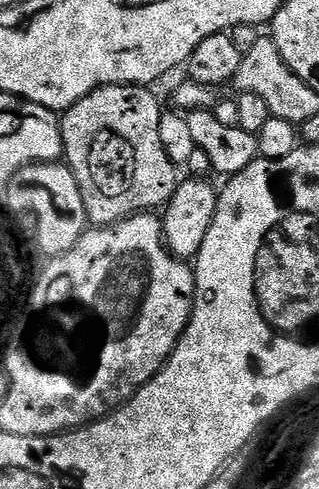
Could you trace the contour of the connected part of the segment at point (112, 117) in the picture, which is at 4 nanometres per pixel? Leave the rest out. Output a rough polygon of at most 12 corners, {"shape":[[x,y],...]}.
{"shape":[[148,86],[63,111],[93,227],[163,208],[178,167]]}

